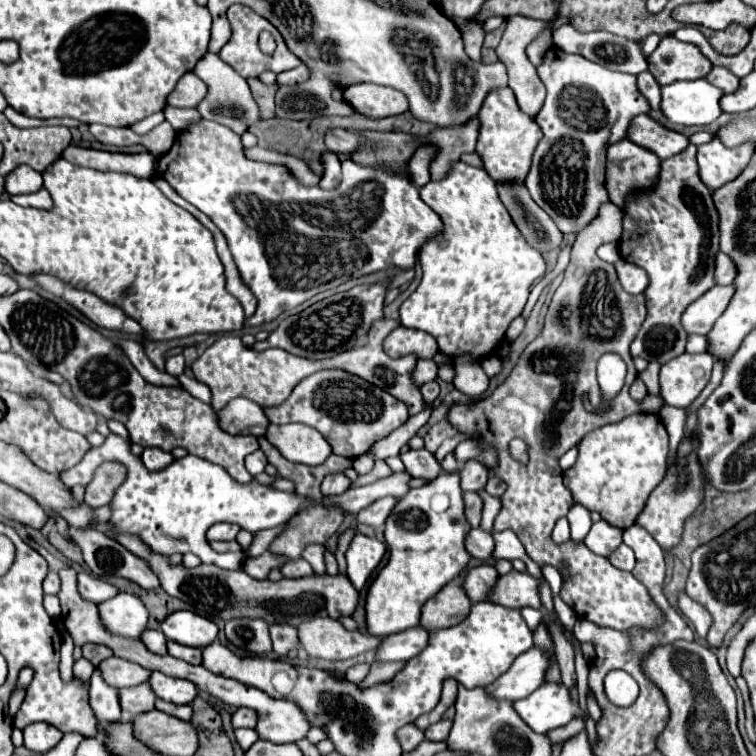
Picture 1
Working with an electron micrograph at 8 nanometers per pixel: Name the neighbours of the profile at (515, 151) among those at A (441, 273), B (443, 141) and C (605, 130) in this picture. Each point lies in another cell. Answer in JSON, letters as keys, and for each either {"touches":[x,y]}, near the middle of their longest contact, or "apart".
{"A":{"touches":[490,176]},"B":{"touches":[476,142]},"C":{"touches":[534,149]}}

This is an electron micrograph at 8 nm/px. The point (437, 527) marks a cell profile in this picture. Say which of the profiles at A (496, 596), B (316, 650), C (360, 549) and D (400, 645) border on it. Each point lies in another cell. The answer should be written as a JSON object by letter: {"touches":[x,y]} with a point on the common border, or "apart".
{"A":"apart","B":{"touches":[373,635]},"C":{"touches":[385,543]},"D":{"touches":[400,631]}}

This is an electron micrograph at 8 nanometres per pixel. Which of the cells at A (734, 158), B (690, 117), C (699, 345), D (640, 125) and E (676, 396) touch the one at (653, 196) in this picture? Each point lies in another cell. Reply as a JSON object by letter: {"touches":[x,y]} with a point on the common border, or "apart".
{"A":{"touches":[699,170]},"B":"apart","C":{"touches":[686,342]},"D":{"touches":[676,154]},"E":{"touches":[673,358]}}

